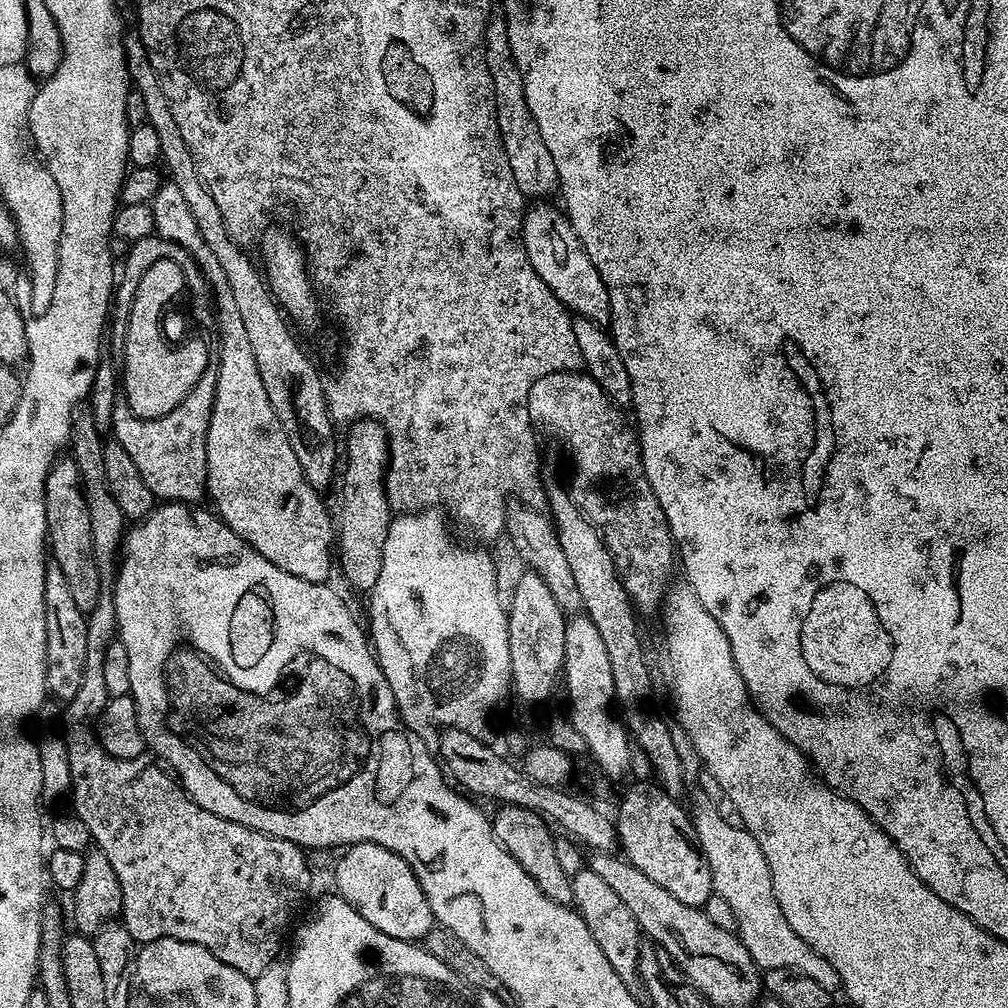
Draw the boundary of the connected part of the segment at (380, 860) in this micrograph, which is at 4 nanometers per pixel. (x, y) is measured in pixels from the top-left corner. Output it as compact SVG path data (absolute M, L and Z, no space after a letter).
M367 840L343 849L344 857L336 864L335 891L370 926L382 930L399 940L423 941L424 935L432 931L434 921L426 894L414 874L414 870L402 857Z

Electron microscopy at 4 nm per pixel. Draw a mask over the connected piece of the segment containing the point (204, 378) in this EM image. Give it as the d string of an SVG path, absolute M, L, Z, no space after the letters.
M204 371L196 385L176 408L156 419L138 417L126 403L117 402L112 415L111 435L130 454L153 497L164 502L195 505L205 499L208 486L206 438L216 397L216 372Z

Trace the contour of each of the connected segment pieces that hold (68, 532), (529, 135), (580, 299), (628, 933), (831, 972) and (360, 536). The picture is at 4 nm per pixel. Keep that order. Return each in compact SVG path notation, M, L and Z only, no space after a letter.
M71 458L57 459L44 483L44 505L48 523L48 544L50 556L66 574L70 594L78 610L85 614L98 606L100 597L100 575L94 558L94 546L90 538L90 510L86 510L84 489L80 486L80 471Z
M489 19L488 27L484 29L484 61L486 70L490 70L494 86L498 130L502 146L506 150L506 158L510 162L510 170L514 174L514 182L525 197L551 197L548 195L551 192L553 195L560 187L558 170L554 170L554 158L550 158L550 150L546 150L546 142L542 142L542 130L538 130L538 122L534 122L534 114L530 114L530 106L526 102L526 86L514 62L510 38L503 19Z
M552 202L537 203L540 204L537 208L529 207L522 217L522 239L530 266L538 270L538 278L550 286L569 313L601 326L607 325L612 319L612 311L608 305L606 286L594 262L586 254L578 234L572 229L567 215L557 205L556 209L548 203Z
M585 866L581 872L571 878L572 904L586 922L590 934L594 934L594 942L602 946L602 954L606 954L606 962L614 966L614 974L618 974L618 978L622 978L624 984L635 985L638 980L636 967L640 961L641 945L639 944L640 940L642 941L642 933L634 914L628 909L626 902L622 902L622 898L618 898L618 894L610 890L608 883L603 878L598 878L598 874L594 874L592 868Z
M696 792L690 804L692 824L696 827L696 842L710 866L712 875L712 891L721 896L733 910L734 918L738 918L735 933L752 955L757 968L785 968L798 974L806 974L806 978L814 978L818 986L827 992L835 993L840 988L838 970L830 966L822 954L810 950L794 930L790 930L790 922L786 922L786 914L782 914L782 906L778 906L778 898L774 894L774 886L770 878L770 866L766 862L766 854L762 854L762 846L749 834L747 828L739 823L731 824L720 817L716 804L704 792Z
M361 418L353 420L348 428L348 461L344 464L344 505L338 516L338 568L344 571L344 576L364 594L371 593L378 582L378 574L382 570L382 554L386 546L388 531L394 519L393 505L388 503L388 431L378 420Z

